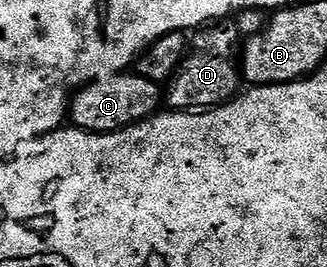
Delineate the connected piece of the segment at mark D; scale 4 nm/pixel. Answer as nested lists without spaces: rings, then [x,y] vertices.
[[[233,18],[219,19],[216,23],[207,23],[206,26],[197,28],[188,47],[189,54],[178,66],[173,79],[169,80],[169,106],[175,111],[208,111],[235,102],[244,87],[239,59],[243,39]]]

